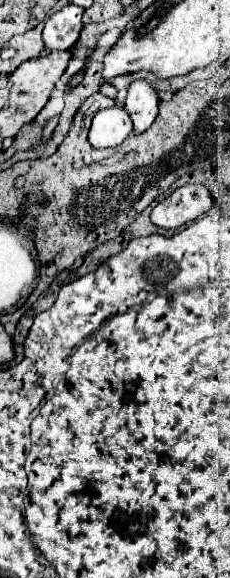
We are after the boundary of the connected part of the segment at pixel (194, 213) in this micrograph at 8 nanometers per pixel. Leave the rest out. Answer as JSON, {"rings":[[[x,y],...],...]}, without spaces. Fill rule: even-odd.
{"rings":[[[202,184],[176,188],[166,200],[156,204],[150,212],[152,224],[164,230],[176,230],[188,222],[194,222],[212,208],[208,188]]]}

